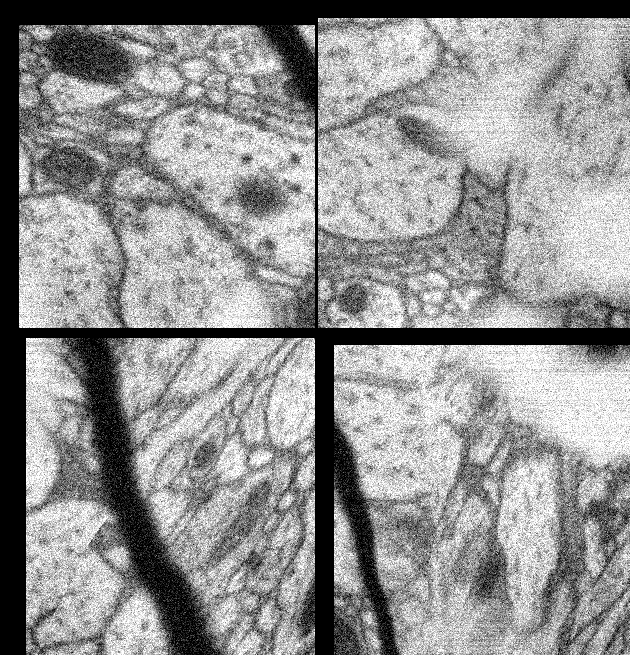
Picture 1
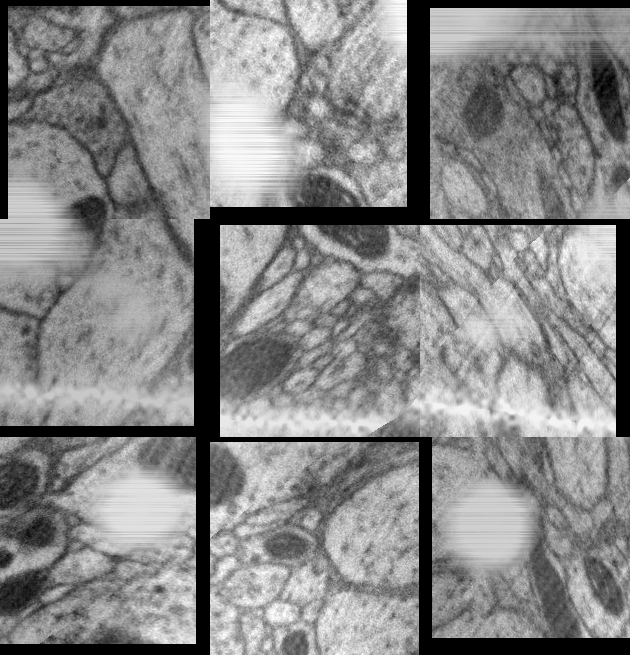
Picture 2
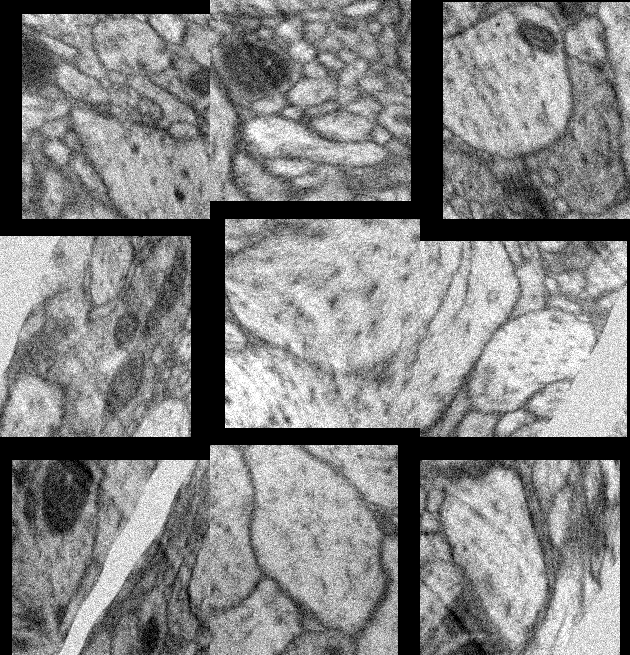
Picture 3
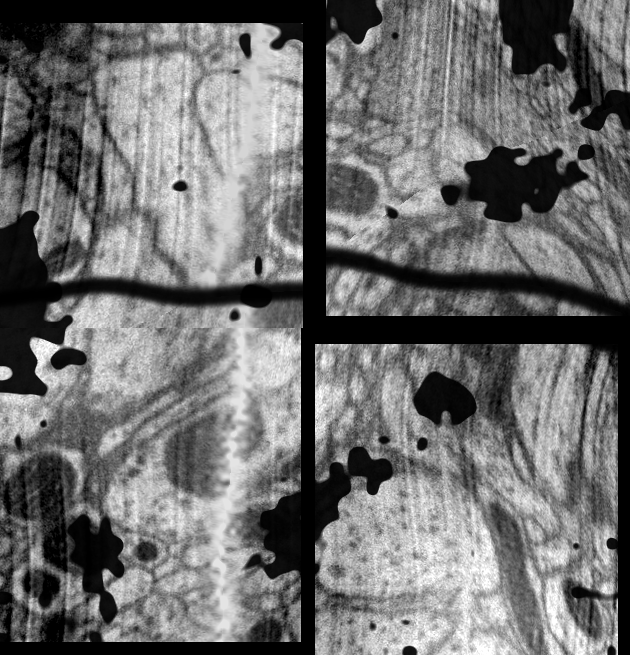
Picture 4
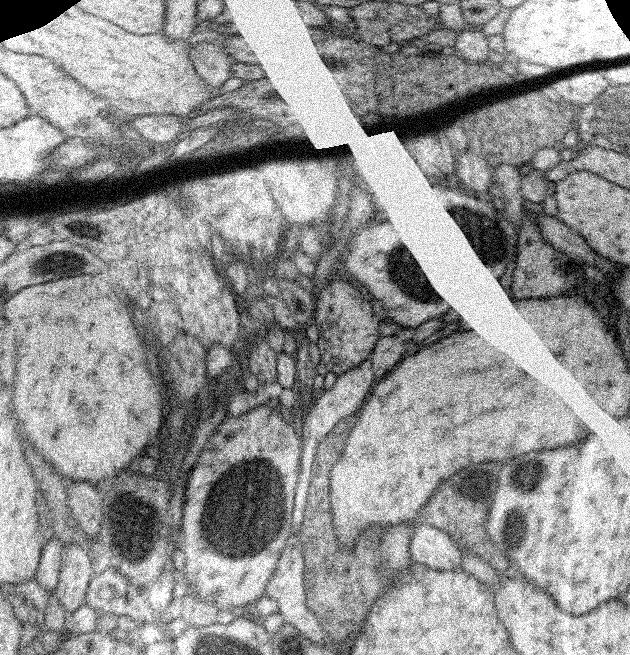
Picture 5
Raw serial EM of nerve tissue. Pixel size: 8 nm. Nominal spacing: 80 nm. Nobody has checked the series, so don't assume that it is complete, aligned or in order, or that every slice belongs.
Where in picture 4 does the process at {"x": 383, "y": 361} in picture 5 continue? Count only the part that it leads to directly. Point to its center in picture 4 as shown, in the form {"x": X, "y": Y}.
{"x": 245, "y": 274}

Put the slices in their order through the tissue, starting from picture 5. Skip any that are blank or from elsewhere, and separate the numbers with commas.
5, 4, 2, 1, 3

